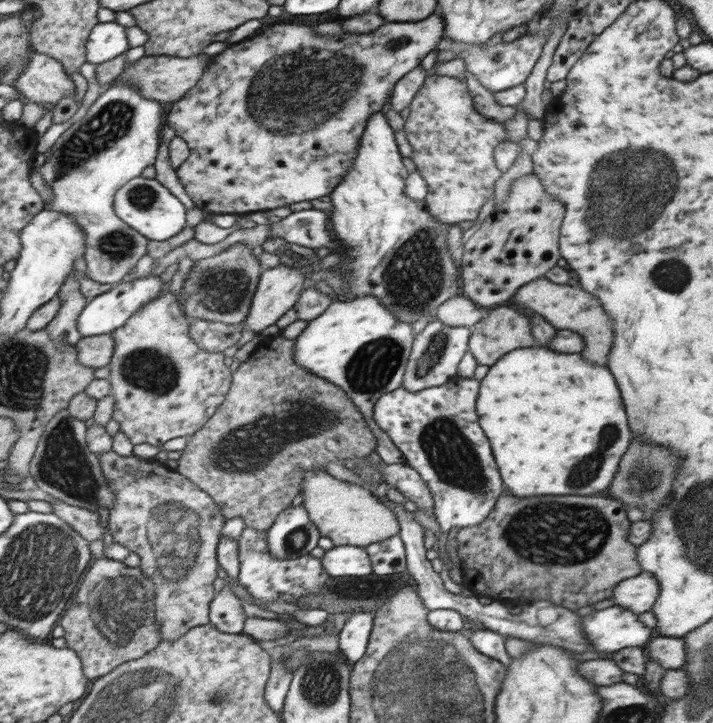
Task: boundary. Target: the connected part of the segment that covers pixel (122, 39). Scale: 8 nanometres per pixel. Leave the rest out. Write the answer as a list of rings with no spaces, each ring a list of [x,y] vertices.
[[[116,20],[95,26],[87,44],[87,62],[95,65],[113,60],[129,50],[127,29]]]

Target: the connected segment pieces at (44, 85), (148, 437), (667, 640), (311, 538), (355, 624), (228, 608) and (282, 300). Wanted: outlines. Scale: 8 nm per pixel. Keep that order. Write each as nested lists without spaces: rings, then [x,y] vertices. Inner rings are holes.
[[[36,51],[27,69],[17,78],[13,88],[19,100],[37,104],[57,104],[63,96],[75,94],[75,84],[56,57]]]
[[[170,291],[161,293],[161,296],[157,297],[157,299],[153,299],[153,301],[143,305],[142,310],[139,310],[138,314],[131,316],[129,321],[125,323],[125,326],[118,328],[112,335],[116,342],[115,354],[110,364],[111,377],[108,378],[112,385],[113,400],[115,400],[112,420],[115,420],[115,422],[119,424],[118,430],[123,432],[123,434],[131,440],[133,446],[137,444],[151,444],[158,447],[173,438],[194,435],[201,427],[209,422],[210,417],[217,411],[217,406],[223,402],[223,396],[225,396],[225,392],[227,392],[229,380],[233,379],[233,374],[231,370],[225,366],[225,362],[223,362],[225,356],[221,354],[221,352],[204,351],[189,337],[189,322],[187,322],[187,318],[183,316],[181,308],[179,308],[177,302],[175,302],[175,296],[173,296]]]
[[[658,636],[644,647],[645,657],[659,662],[665,669],[679,669],[685,663],[685,644],[682,637]]]
[[[301,505],[287,508],[266,531],[270,554],[279,560],[293,560],[309,555],[309,550],[317,546],[317,527]]]
[[[349,612],[347,619],[338,632],[338,652],[346,658],[347,663],[354,664],[366,652],[374,614],[372,612]]]
[[[224,587],[215,592],[210,601],[209,619],[219,632],[225,634],[241,633],[246,615],[239,597],[235,596],[232,589]]]
[[[285,264],[264,269],[259,279],[258,291],[250,304],[247,320],[241,325],[241,329],[251,330],[257,335],[263,328],[275,324],[279,316],[283,316],[298,302],[301,286],[303,276],[299,270],[291,270]]]

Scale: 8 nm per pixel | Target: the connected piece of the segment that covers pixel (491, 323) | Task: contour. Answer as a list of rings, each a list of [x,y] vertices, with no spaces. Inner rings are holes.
[[[504,305],[489,310],[485,318],[482,318],[471,327],[470,353],[477,365],[491,366],[499,356],[507,354],[509,350],[527,348],[533,342],[531,334],[529,334],[528,318]]]

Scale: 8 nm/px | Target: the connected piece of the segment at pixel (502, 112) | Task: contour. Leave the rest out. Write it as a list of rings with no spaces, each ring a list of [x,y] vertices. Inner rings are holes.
[[[465,71],[464,80],[466,81],[466,86],[469,88],[469,94],[473,98],[473,104],[475,104],[475,110],[481,116],[485,118],[491,118],[491,120],[496,120],[498,123],[513,117],[515,113],[515,108],[511,106],[499,106],[494,100],[494,93],[486,88],[483,88],[475,78],[468,71]]]

